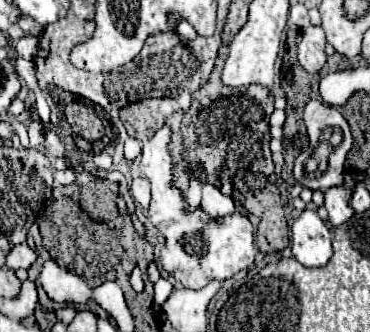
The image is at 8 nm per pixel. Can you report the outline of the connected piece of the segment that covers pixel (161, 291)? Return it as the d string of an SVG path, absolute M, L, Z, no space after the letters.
M160 279L160 281L154 285L154 305L160 309L160 313L162 313L164 303L168 301L170 293L172 293L172 283L170 283L168 279Z

